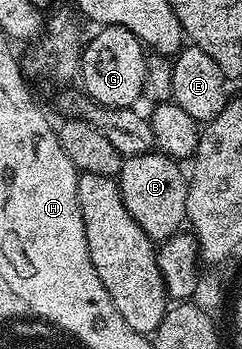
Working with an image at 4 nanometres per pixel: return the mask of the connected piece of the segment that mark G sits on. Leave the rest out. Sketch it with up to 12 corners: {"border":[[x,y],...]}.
{"border":[[100,26],[79,60],[103,107],[143,99],[148,52],[129,29]]}

